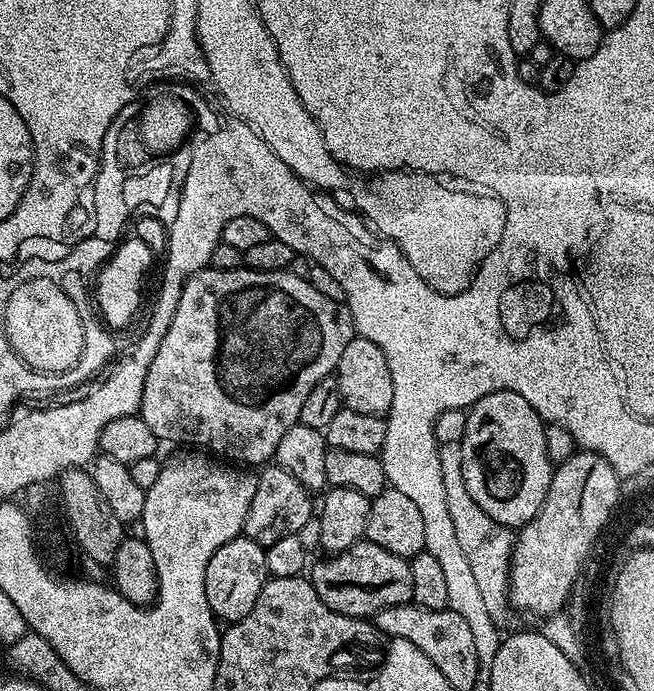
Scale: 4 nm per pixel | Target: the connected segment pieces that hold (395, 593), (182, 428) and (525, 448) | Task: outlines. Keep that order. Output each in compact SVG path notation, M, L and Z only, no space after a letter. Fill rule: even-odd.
M365 538L345 552L324 559L328 560L311 565L310 579L318 598L322 598L330 610L347 616L372 618L384 608L412 603L414 581L410 579L410 566L405 557L390 554L390 550L382 550L382 546Z
M205 266L193 276L188 277L178 301L178 308L174 313L174 320L170 323L166 336L158 346L154 362L150 362L146 386L142 386L142 402L138 414L146 422L146 426L150 426L150 430L154 430L157 441L169 440L172 444L180 444L176 446L195 446L197 449L207 450L225 461L239 462L244 466L256 466L252 464L264 466L275 457L278 441L282 439L282 434L286 434L286 430L290 430L290 426L300 423L302 402L306 402L310 390L314 390L314 386L318 386L318 382L322 382L322 378L335 373L338 358L342 358L342 350L346 350L346 346L354 335L352 315L348 305L334 298L326 298L326 294L314 290L314 286L303 275L295 276L294 273L295 271L292 270L259 272L247 266L241 266L234 270L218 270L211 266Z
M510 390L486 394L486 398L467 409L467 414L466 434L459 442L460 469L466 490L494 522L508 530L519 530L538 514L552 485L554 465L550 457L544 459L544 468L536 468L536 448L546 452L545 421L522 394ZM520 404L528 412L520 412Z

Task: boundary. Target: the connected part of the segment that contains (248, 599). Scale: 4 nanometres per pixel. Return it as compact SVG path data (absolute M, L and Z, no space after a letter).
M243 534L214 550L210 566L206 566L206 602L210 602L212 615L220 622L246 618L262 594L262 586L269 579L264 547Z

